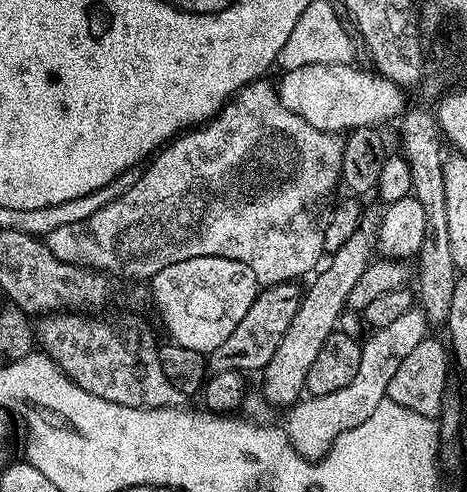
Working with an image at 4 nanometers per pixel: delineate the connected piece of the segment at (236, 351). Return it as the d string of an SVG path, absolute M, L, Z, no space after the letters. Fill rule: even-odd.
M294 281L287 283L274 283L270 287L262 287L259 290L256 301L252 301L252 309L244 313L240 325L232 329L221 345L216 345L214 351L209 352L208 367L215 371L241 371L243 373L257 372L266 367L268 361L272 361L284 333L288 333L288 325L292 325L292 317L296 317L296 309L300 309L303 288Z

